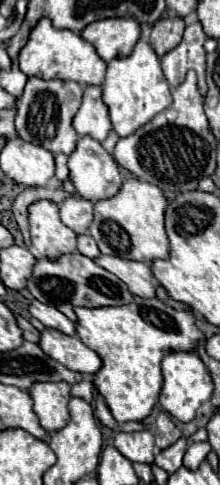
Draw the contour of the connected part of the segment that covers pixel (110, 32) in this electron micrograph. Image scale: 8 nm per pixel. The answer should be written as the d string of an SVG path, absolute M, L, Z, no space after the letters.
M107 18L89 24L81 36L95 46L105 62L111 62L133 52L133 46L141 36L141 26L133 18Z

